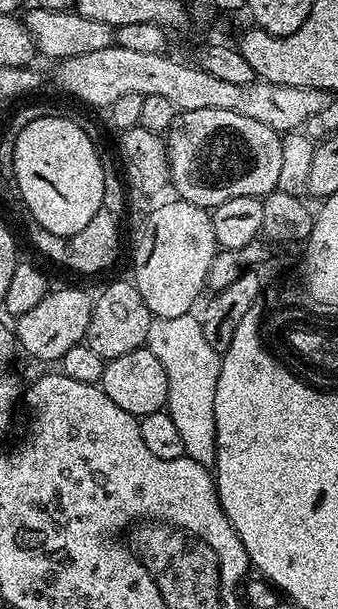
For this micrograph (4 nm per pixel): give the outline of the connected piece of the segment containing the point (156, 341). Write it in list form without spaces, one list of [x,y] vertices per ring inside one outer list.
[[[194,313],[180,317],[151,318],[145,346],[152,353],[156,353],[156,361],[164,365],[164,373],[168,377],[168,397],[164,410],[170,414],[184,440],[185,458],[207,465],[213,464],[216,453],[216,381],[220,381],[222,356],[219,351],[212,349],[212,345],[208,345],[201,318]]]

